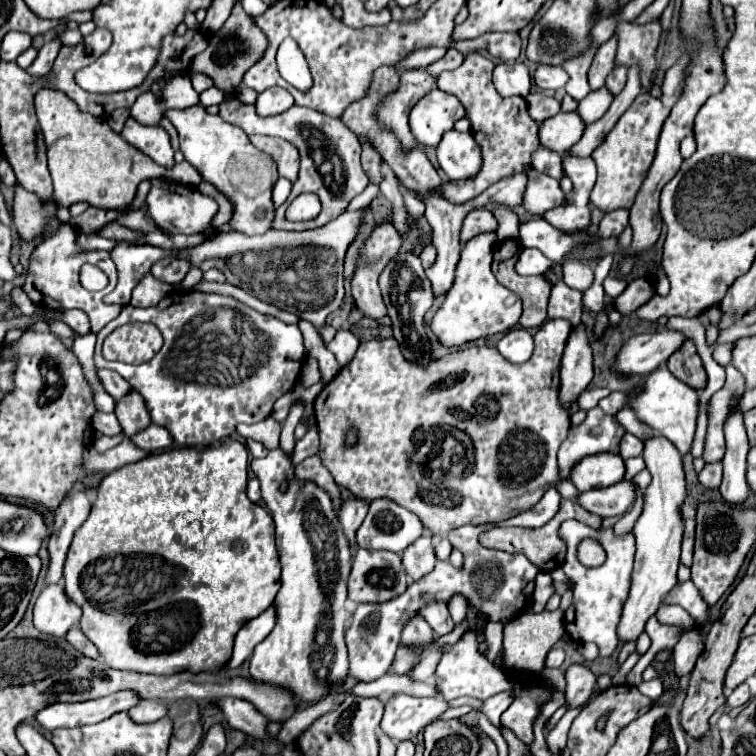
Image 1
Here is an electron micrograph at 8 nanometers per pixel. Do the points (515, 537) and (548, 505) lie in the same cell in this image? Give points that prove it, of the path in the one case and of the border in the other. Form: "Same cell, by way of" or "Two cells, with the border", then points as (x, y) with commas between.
Two cells, with the border (497, 525), (521, 527), (525, 530), (539, 529), (556, 515), (560, 508), (561, 500)

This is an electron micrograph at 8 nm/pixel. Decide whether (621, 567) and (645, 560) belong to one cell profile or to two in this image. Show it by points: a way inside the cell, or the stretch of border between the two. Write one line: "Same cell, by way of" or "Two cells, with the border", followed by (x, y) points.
Two cells, with the border (620, 645), (616, 629), (617, 624), (620, 622), (622, 607), (628, 598), (629, 580), (635, 559), (636, 540), (633, 531)

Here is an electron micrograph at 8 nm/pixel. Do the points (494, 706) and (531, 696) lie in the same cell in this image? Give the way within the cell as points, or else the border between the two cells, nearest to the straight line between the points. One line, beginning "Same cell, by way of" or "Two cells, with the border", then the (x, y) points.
Two cells, with the border (503, 727), (502, 713), (510, 707), (514, 697), (516, 697), (513, 690)

